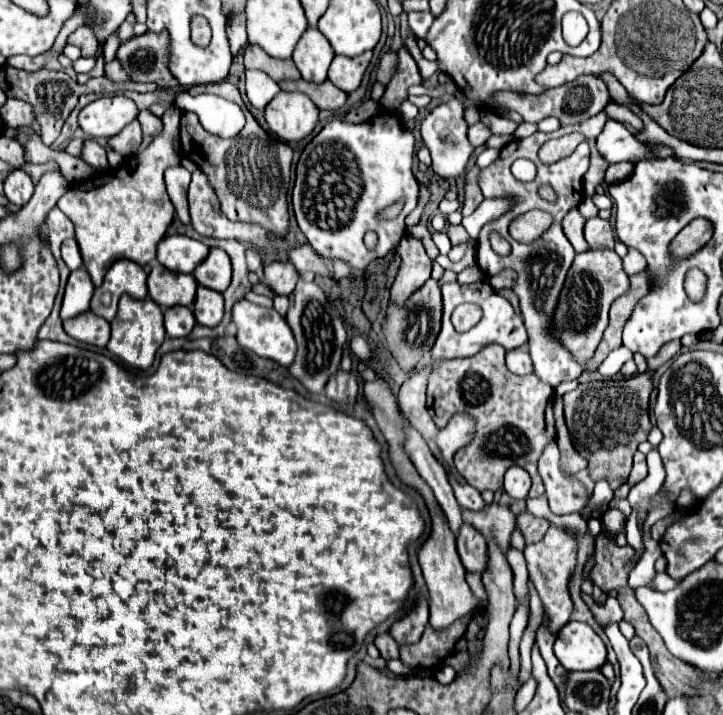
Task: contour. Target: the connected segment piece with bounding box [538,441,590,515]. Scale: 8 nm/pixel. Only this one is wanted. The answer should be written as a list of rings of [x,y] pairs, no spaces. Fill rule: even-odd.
[[[552,441],[544,449],[538,461],[538,472],[544,483],[550,510],[556,515],[580,513],[590,497],[578,481],[574,481],[572,477],[566,477],[560,471],[558,457],[560,457],[558,445],[556,441]]]

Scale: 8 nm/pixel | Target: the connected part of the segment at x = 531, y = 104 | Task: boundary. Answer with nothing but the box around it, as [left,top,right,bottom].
[494,75,610,125]

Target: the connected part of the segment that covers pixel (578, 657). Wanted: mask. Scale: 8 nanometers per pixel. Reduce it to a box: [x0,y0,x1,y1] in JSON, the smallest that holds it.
[554,621,606,671]

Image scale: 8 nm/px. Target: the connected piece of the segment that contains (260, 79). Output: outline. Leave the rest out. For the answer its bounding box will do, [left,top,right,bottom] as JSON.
[246,71,280,109]

